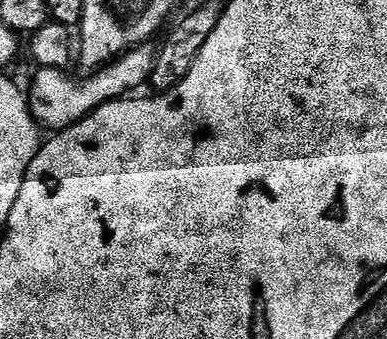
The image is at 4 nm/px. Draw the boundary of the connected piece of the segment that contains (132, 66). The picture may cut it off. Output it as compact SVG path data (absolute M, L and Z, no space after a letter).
M139 46L130 49L122 56L117 56L111 63L93 74L86 74L83 80L77 80L58 68L42 66L34 76L34 81L28 87L28 103L30 112L43 129L70 130L75 124L95 112L102 104L110 100L120 100L129 97L141 84L145 85L152 74L155 49L150 46Z

